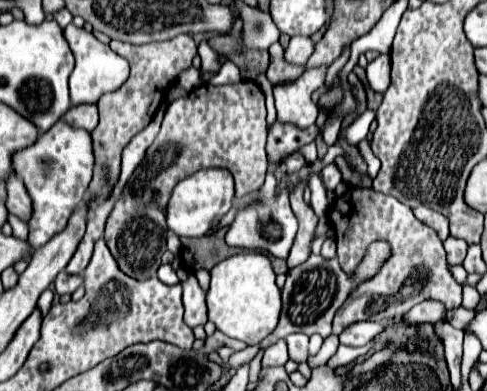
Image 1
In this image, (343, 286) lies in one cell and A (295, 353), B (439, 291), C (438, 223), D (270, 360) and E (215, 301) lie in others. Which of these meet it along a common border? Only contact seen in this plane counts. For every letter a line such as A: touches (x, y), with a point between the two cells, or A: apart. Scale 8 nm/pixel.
A: touches (298, 332)
B: touches (355, 268)
C: apart
D: touches (274, 343)
E: touches (278, 317)

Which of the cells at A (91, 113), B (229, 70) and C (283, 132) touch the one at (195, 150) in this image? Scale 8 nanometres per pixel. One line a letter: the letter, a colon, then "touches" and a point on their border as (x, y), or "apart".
A: apart
B: touches (223, 84)
C: touches (265, 145)

